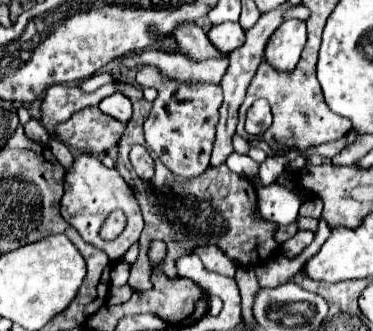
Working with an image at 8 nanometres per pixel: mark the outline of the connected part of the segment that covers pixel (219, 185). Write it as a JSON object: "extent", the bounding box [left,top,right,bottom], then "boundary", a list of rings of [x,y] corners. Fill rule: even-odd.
{"extent":[116,82,280,292],"boundary":[[[124,82],[118,84],[118,92],[124,94],[126,98],[130,98],[132,102],[132,118],[126,122],[126,130],[118,142],[118,160],[116,160],[116,170],[122,174],[122,178],[130,184],[130,188],[134,190],[134,196],[140,204],[142,216],[144,216],[144,230],[140,236],[140,254],[136,258],[134,264],[130,264],[130,280],[128,284],[136,290],[136,292],[144,292],[150,288],[150,262],[148,262],[148,244],[152,240],[164,240],[168,246],[168,256],[162,264],[164,274],[174,280],[178,278],[178,270],[176,270],[176,260],[180,256],[192,254],[198,246],[218,246],[232,262],[238,260],[238,266],[244,268],[254,268],[256,260],[258,264],[264,262],[266,258],[270,258],[272,254],[276,254],[280,250],[280,242],[274,240],[274,232],[276,232],[276,224],[274,222],[266,222],[258,216],[254,216],[256,210],[256,190],[254,184],[248,178],[242,178],[238,174],[234,174],[232,170],[228,170],[228,166],[224,164],[222,168],[216,170],[206,170],[202,176],[194,178],[194,180],[180,180],[174,182],[170,186],[170,194],[166,194],[166,202],[160,202],[154,194],[148,192],[148,186],[152,186],[152,182],[142,182],[138,178],[138,174],[132,170],[130,160],[128,160],[128,152],[134,144],[144,144],[144,136],[142,136],[142,120],[148,116],[150,112],[150,102],[146,102],[142,98],[142,90]],[[174,198],[182,198],[186,202],[196,200],[196,202],[206,202],[206,210],[170,210],[168,204]]]}

